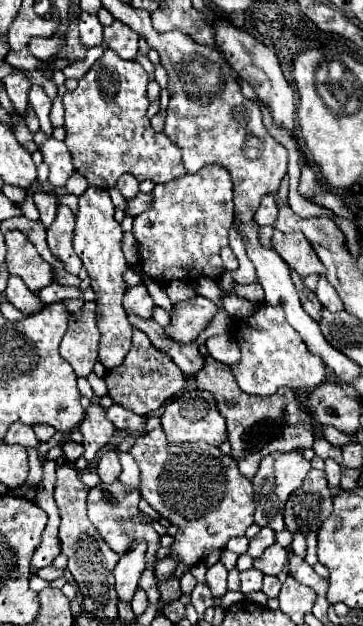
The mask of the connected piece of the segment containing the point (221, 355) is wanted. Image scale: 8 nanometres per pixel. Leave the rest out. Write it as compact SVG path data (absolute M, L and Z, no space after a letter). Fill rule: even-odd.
M227 334L207 338L205 348L207 348L207 352L209 352L215 360L225 362L225 364L229 364L229 366L235 364L235 362L239 360L239 356L241 356L237 342L235 342L231 336L227 336Z

